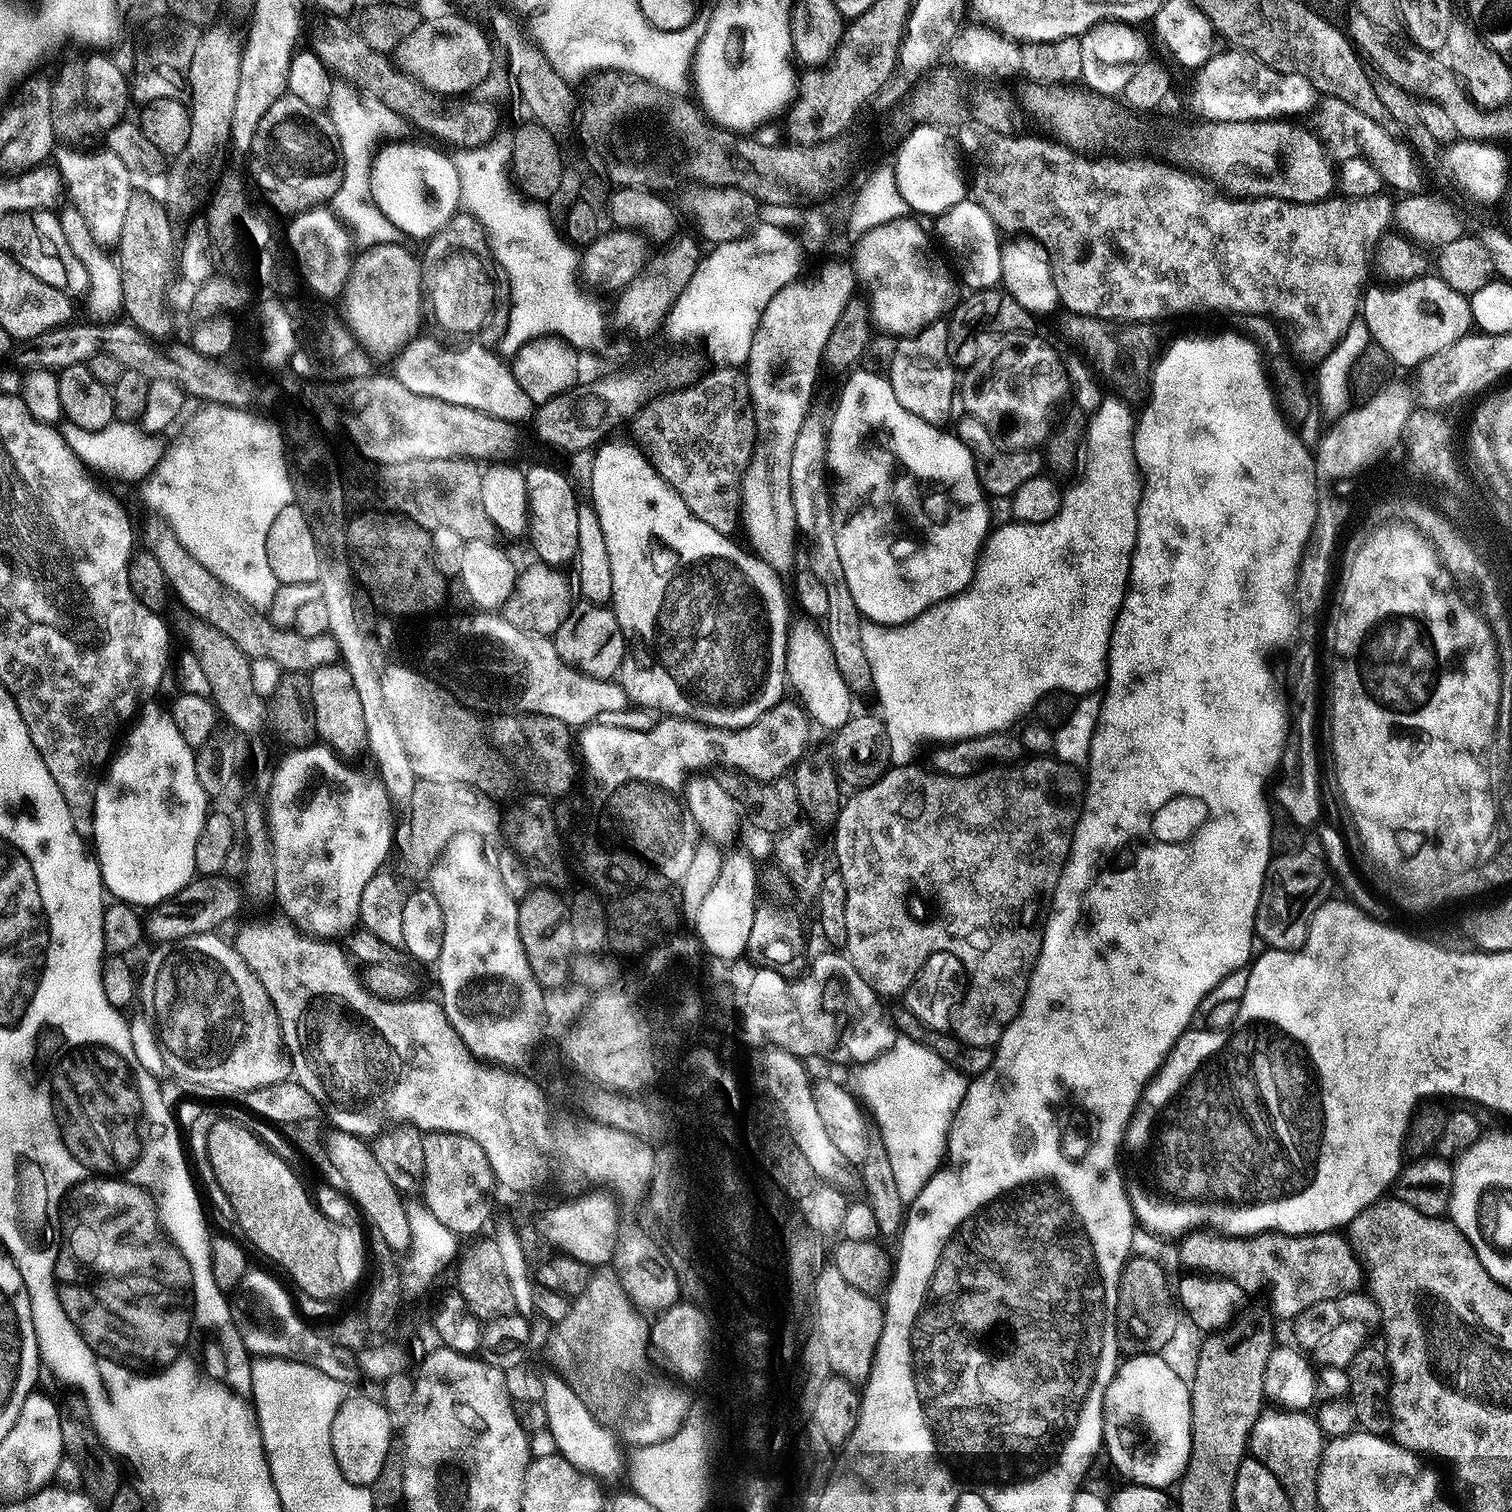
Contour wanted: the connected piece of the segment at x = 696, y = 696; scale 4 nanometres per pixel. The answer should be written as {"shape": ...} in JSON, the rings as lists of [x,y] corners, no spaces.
{"shape":[[[610,438],[605,439],[603,443],[599,445],[592,452],[593,460],[593,480],[590,487],[590,503],[592,508],[598,514],[598,522],[602,522],[602,534],[606,538],[606,554],[610,554],[610,570],[612,571],[612,587],[610,589],[610,597],[612,596],[611,603],[614,605],[614,610],[619,618],[619,622],[624,627],[626,633],[627,643],[630,645],[630,658],[625,659],[624,667],[620,669],[618,673],[619,683],[623,684],[626,689],[628,689],[629,697],[631,699],[642,700],[643,705],[661,708],[661,713],[671,714],[673,716],[682,716],[685,718],[695,718],[705,724],[712,725],[713,728],[724,728],[724,727],[735,727],[735,728],[745,728],[754,724],[758,718],[762,718],[762,714],[766,714],[766,710],[770,710],[775,704],[779,704],[781,700],[785,699],[786,692],[786,681],[788,679],[787,674],[787,650],[788,650],[788,634],[790,627],[790,619],[788,620],[788,596],[784,593],[784,584],[782,581],[781,573],[775,571],[771,568],[769,564],[765,563],[758,556],[751,554],[749,551],[743,552],[738,545],[735,544],[735,539],[732,536],[724,536],[718,530],[714,530],[714,526],[706,526],[706,522],[702,522],[693,516],[690,509],[686,506],[686,502],[682,502],[682,498],[667,481],[660,477],[660,472],[656,469],[655,465],[652,464],[651,459],[646,455],[645,449],[638,446],[635,448],[632,444],[627,444],[624,440],[610,440]]]}

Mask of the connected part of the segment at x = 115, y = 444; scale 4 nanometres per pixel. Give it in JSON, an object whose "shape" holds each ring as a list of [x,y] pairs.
{"shape":[[[63,419],[56,429],[85,469],[99,470],[100,473],[122,482],[138,484],[146,480],[159,467],[166,452],[166,445],[164,446],[159,435],[140,431],[130,422],[113,420],[102,430],[88,431]]]}

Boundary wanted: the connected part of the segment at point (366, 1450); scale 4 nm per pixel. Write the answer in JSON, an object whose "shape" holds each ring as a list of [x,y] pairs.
{"shape":[[[349,1395],[338,1406],[338,1412],[330,1426],[330,1442],[342,1474],[352,1484],[373,1484],[378,1474],[382,1474],[382,1462],[386,1462],[392,1440],[391,1420],[379,1399],[371,1400],[368,1396]]]}

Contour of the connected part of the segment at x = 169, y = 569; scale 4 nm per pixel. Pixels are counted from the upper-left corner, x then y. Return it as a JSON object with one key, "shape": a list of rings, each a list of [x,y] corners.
{"shape":[[[152,518],[145,526],[143,547],[154,554],[154,558],[158,558],[162,574],[166,574],[166,582],[175,599],[177,596],[192,611],[191,615],[195,619],[214,626],[214,630],[220,630],[226,638],[230,638],[230,642],[234,642],[234,646],[238,646],[238,650],[245,652],[253,661],[269,660],[284,672],[311,674],[315,668],[335,664],[341,659],[338,642],[330,634],[318,638],[302,638],[302,634],[291,627],[274,626],[274,622],[263,611],[255,612],[251,603],[232,595],[184,549],[165,520]]]}

